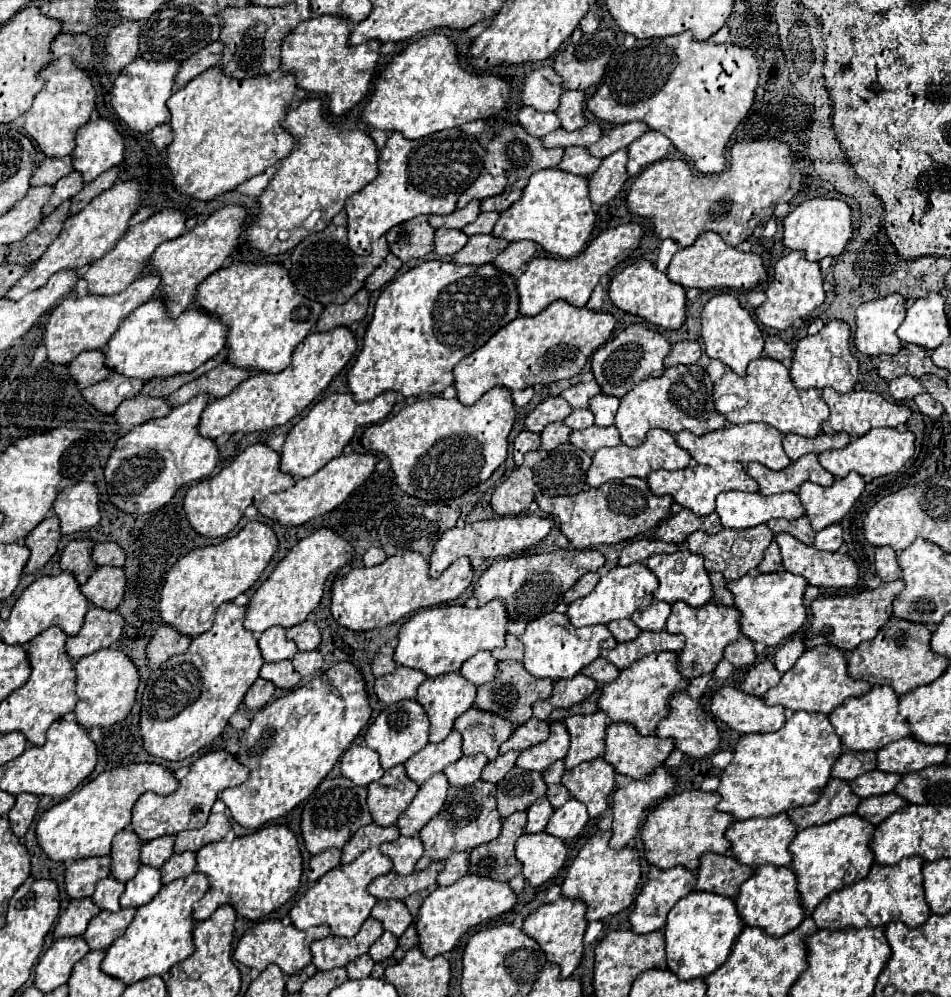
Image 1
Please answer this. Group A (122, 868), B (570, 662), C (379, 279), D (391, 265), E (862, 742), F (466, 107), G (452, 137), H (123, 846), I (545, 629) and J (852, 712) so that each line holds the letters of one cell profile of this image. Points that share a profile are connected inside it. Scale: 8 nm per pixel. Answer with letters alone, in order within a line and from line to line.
A H
B I
C D
E J
F
G

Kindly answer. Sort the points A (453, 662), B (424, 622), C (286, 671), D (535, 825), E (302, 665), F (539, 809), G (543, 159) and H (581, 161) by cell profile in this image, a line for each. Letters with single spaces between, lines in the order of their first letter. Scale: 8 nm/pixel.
A B
C
D F
E
G
H

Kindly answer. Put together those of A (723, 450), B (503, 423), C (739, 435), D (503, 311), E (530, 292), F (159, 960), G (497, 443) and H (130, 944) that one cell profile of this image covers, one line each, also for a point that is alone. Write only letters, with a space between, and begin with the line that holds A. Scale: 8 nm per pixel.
A C
B G
D
E
F H

